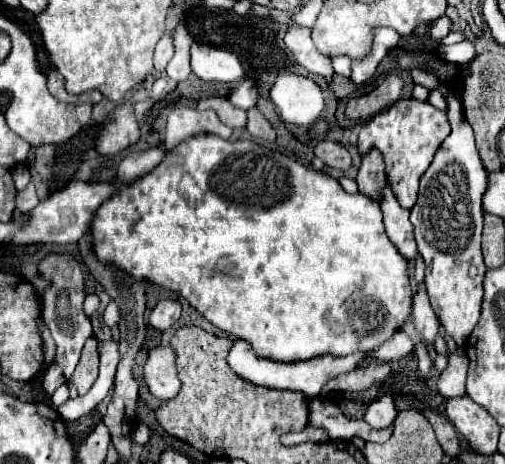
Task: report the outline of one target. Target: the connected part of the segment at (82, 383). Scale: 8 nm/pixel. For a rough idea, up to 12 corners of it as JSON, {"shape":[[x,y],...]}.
{"shape":[[87,339],[81,361],[67,383],[71,397],[85,395],[95,383],[99,355]]}

